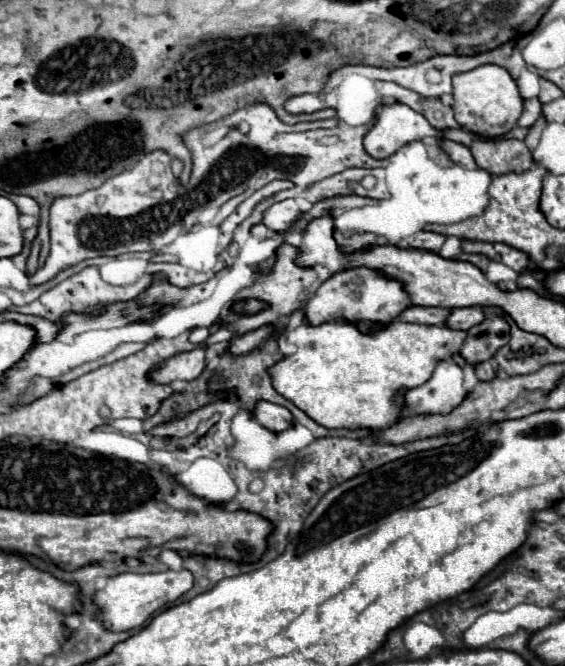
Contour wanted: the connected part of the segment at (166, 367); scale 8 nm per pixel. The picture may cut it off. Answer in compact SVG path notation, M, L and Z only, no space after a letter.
M196 348L192 352L178 354L160 364L160 368L152 374L152 378L160 384L170 384L174 380L194 380L206 368L206 352L204 348Z

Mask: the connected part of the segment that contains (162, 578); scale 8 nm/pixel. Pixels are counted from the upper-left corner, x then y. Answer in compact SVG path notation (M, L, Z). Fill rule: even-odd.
M166 570L164 574L118 574L114 578L108 578L108 584L96 592L94 602L100 606L100 620L108 630L134 630L140 628L150 614L154 614L160 606L178 600L184 592L188 592L194 584L192 574L188 570L174 572ZM168 572L168 574L166 574Z

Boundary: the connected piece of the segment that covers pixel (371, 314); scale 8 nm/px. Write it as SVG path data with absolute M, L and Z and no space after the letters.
M358 266L336 272L326 282L322 282L316 294L308 300L304 314L308 324L324 324L330 320L358 320L358 328L366 332L370 324L390 324L390 320L398 320L400 314L410 306L410 296L406 296L400 280L390 280L378 270Z

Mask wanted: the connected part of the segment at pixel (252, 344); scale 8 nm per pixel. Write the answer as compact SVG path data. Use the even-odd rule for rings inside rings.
M258 328L258 332L246 332L246 336L236 336L228 342L226 352L234 352L234 356L242 356L242 352L252 352L270 336L270 328Z

